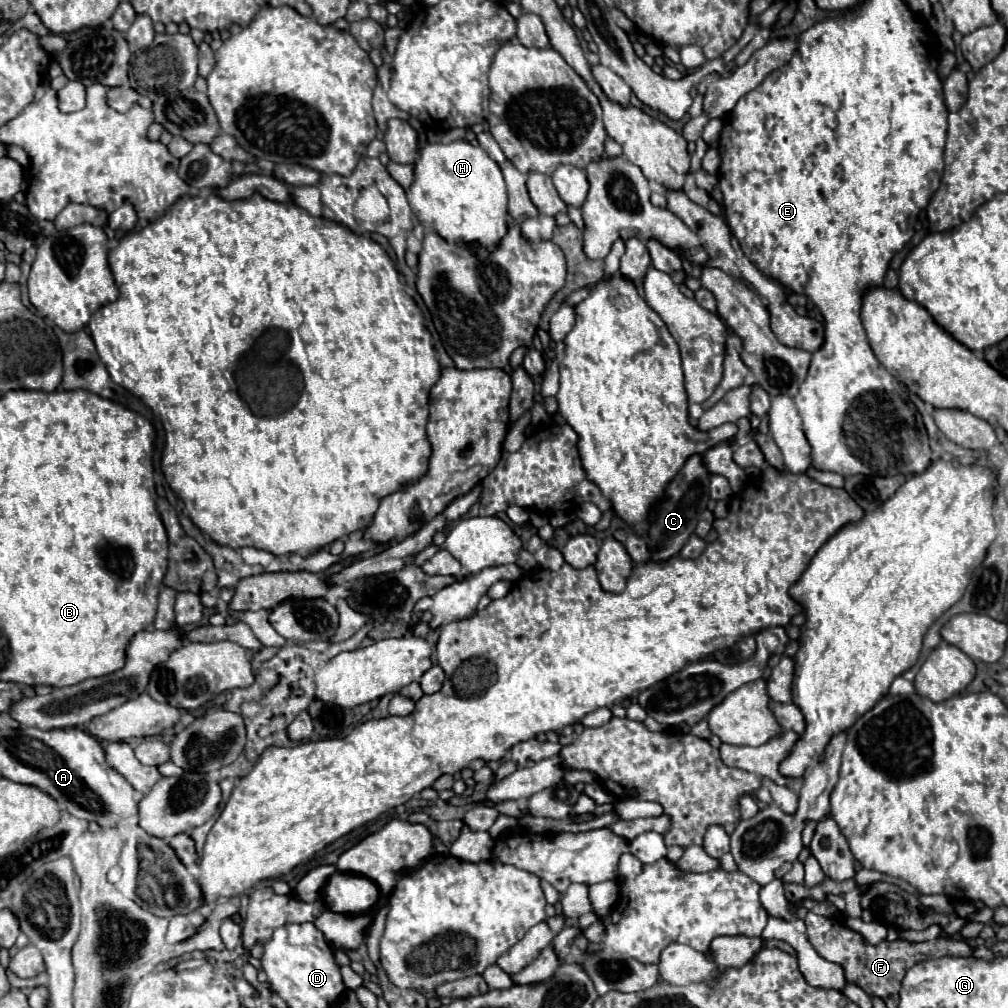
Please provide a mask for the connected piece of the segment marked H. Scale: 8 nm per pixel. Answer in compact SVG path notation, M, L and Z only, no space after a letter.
M462 139L446 145L430 143L420 151L414 171L416 181L406 197L426 233L434 231L446 241L480 241L488 249L506 235L506 183L498 163L482 147Z

